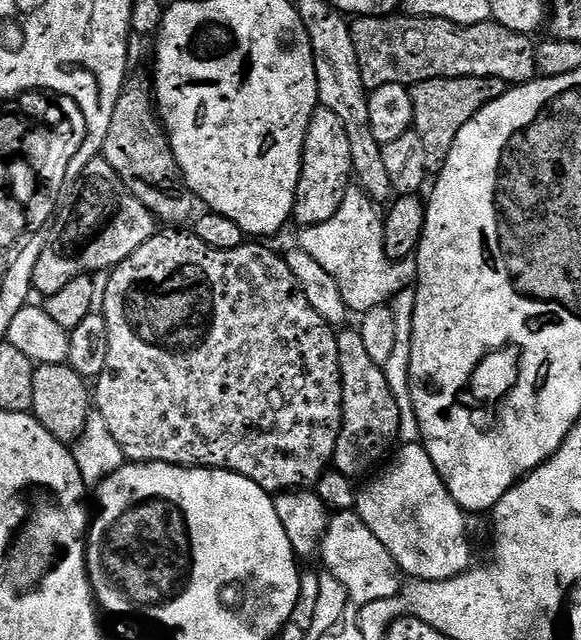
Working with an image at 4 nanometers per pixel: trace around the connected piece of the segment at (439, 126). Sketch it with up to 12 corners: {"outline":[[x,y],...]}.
{"outline":[[502,78],[411,85],[426,170],[439,174],[462,126],[508,85]]}

